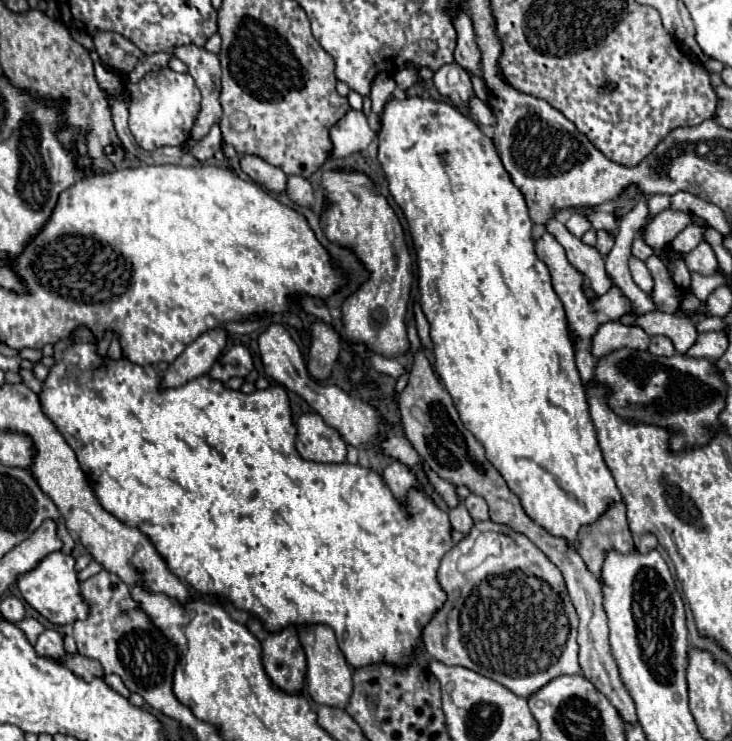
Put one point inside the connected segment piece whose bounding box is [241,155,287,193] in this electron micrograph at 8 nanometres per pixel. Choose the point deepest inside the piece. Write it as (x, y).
(273, 178)

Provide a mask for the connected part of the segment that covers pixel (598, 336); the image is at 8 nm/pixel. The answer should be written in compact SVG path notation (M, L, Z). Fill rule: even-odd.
M609 321L597 327L591 337L591 353L593 357L603 357L615 349L631 347L631 349L647 349L649 337L641 327L625 327L617 321Z

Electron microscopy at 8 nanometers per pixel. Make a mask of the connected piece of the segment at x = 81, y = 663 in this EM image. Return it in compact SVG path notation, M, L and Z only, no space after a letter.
M67 655L65 667L69 667L77 677L85 679L87 683L89 683L91 679L103 677L103 667L101 667L101 663L95 661L95 659L81 657L81 655L75 655L75 657L69 657L69 655Z

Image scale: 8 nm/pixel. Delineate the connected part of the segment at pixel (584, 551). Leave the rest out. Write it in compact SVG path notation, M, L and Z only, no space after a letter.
M625 503L611 505L597 523L583 527L579 543L579 555L587 563L587 569L603 585L603 579L599 579L599 571L603 567L607 551L635 551L635 543L625 517Z

